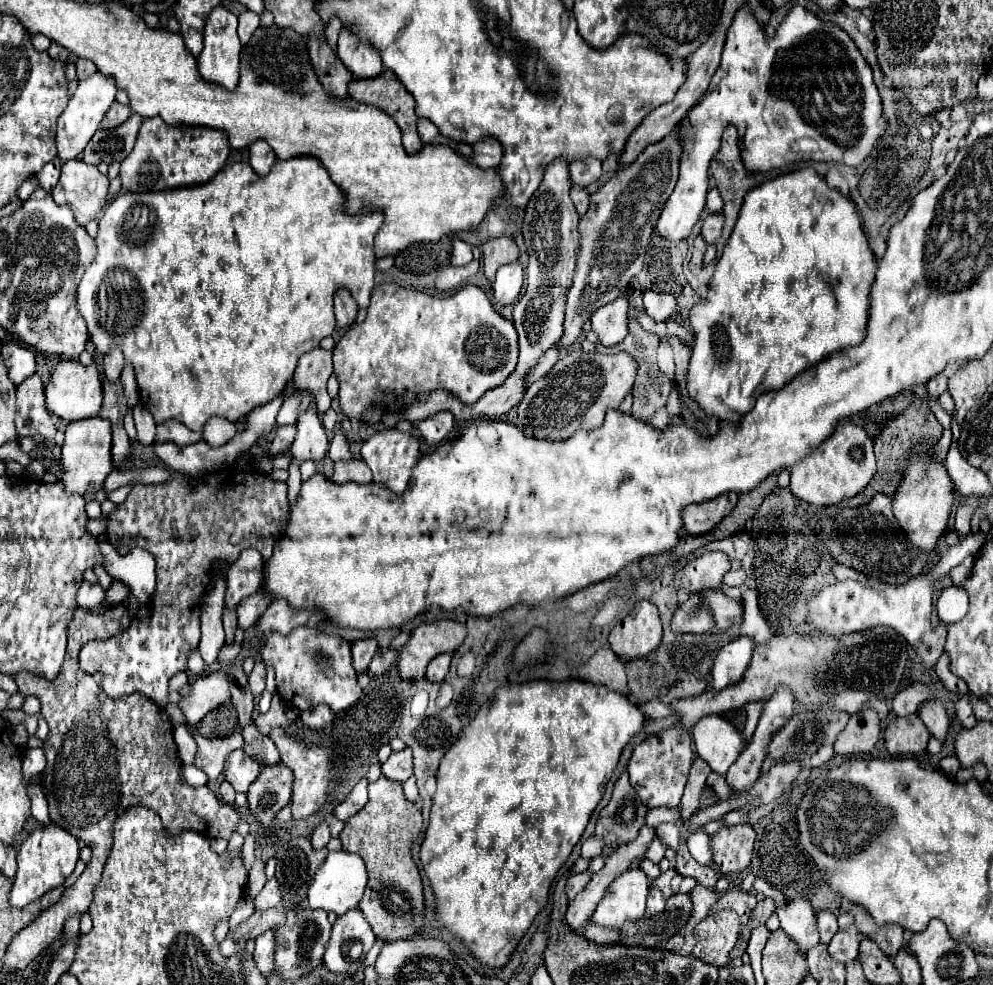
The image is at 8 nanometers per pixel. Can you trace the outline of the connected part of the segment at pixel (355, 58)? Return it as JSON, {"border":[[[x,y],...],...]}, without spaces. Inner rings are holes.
{"border":[[[342,27],[338,37],[338,55],[356,79],[374,79],[382,73],[382,57],[372,43],[360,39],[348,27]]]}

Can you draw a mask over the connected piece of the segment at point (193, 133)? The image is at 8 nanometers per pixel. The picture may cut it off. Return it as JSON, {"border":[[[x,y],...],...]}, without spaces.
{"border":[[[160,117],[144,119],[134,151],[122,161],[120,179],[126,191],[162,191],[210,181],[230,153],[228,135],[212,127],[170,127]]]}

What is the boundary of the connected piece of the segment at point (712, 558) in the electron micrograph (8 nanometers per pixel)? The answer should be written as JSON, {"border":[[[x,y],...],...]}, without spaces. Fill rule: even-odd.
{"border":[[[712,551],[688,561],[674,573],[674,587],[678,591],[696,593],[702,589],[718,589],[724,573],[730,571],[730,561],[724,553]]]}

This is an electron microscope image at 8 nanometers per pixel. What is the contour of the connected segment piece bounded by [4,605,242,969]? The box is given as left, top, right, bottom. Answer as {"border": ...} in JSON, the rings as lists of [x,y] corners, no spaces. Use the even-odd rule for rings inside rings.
{"border":[[[124,605],[106,609],[104,615],[78,609],[68,627],[68,649],[60,675],[52,683],[36,679],[36,675],[16,675],[18,691],[40,699],[40,713],[50,727],[50,735],[44,741],[48,765],[42,773],[42,791],[50,805],[52,823],[90,845],[92,859],[78,881],[64,891],[60,901],[36,915],[36,919],[12,939],[4,959],[6,969],[24,969],[42,949],[62,935],[68,917],[88,911],[112,849],[116,811],[144,805],[159,814],[170,835],[196,831],[210,839],[222,837],[226,841],[242,821],[240,813],[232,805],[222,803],[210,787],[188,787],[180,781],[178,769],[182,761],[172,737],[172,723],[164,709],[156,707],[152,699],[140,693],[112,699],[94,677],[80,671],[80,647],[90,639],[108,639],[126,631],[130,621],[130,613]]]}

